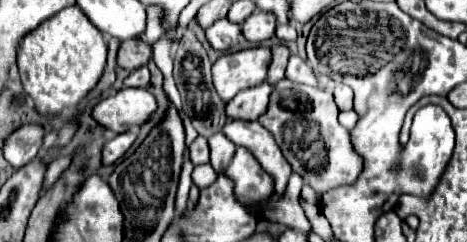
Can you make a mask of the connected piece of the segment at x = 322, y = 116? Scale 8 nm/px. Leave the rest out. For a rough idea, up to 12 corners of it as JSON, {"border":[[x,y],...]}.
{"border":[[279,82],[259,124],[319,196],[363,158],[333,94]]}

